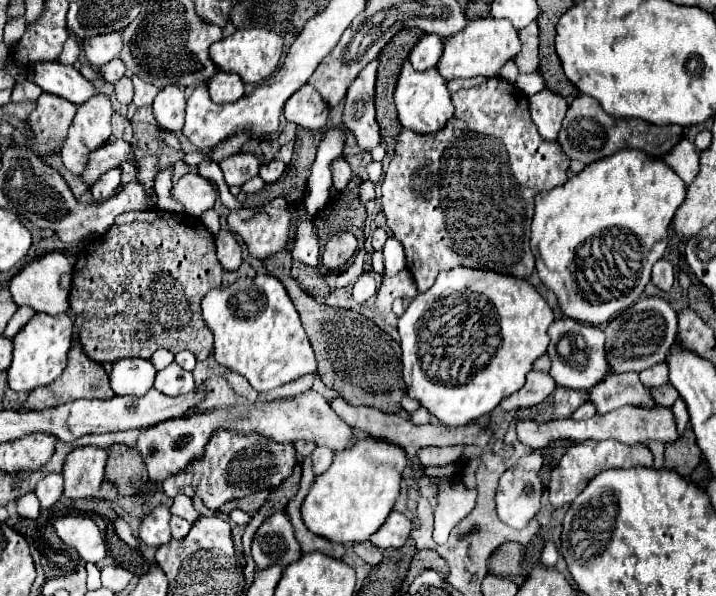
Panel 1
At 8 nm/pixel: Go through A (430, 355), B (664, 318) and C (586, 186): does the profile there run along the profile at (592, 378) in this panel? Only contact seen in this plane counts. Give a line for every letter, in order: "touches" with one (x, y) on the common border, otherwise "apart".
A: touches (548, 336)
B: touches (604, 351)
C: touches (583, 322)

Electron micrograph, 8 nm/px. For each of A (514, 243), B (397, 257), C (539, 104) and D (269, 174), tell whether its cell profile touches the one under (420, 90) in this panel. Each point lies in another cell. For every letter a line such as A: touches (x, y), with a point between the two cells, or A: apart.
A: touches (435, 130)
B: apart
C: apart
D: apart

